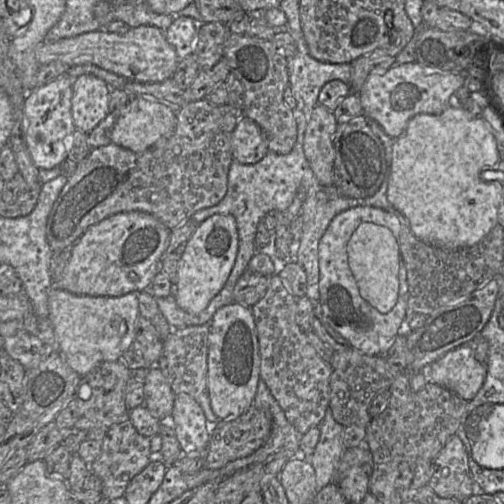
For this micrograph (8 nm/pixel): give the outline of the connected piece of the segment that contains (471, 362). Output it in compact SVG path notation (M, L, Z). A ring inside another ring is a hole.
M462 344L449 350L420 371L430 381L470 401L484 383L487 366L475 358L475 345Z

